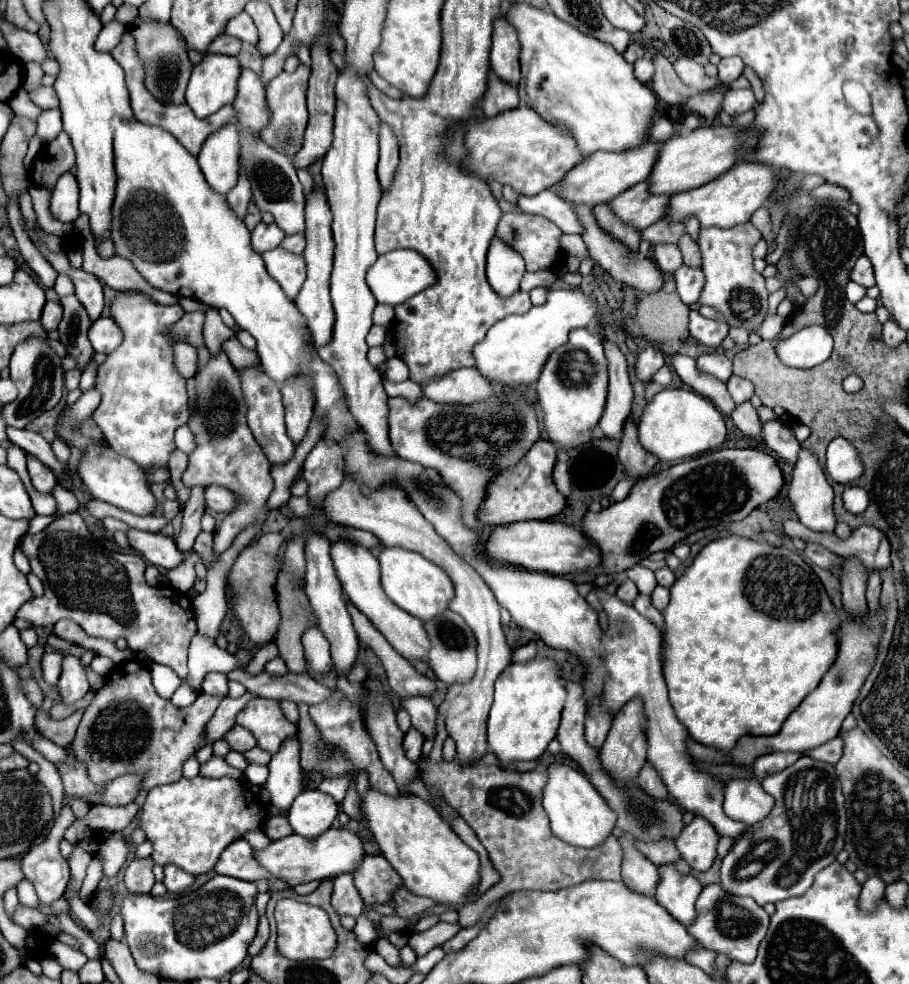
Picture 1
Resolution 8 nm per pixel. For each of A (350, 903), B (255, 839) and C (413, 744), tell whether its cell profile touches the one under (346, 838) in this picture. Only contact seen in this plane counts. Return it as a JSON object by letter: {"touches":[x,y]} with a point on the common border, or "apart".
{"A":{"touches":[342,874]},"B":{"touches":[263,848]},"C":"apart"}

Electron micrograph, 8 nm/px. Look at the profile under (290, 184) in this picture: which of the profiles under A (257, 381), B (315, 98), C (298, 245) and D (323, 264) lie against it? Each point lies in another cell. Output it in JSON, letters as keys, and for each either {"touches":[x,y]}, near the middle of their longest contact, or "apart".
{"A":"apart","B":{"touches":[293,164]},"C":{"touches":[296,233]},"D":{"touches":[304,212]}}

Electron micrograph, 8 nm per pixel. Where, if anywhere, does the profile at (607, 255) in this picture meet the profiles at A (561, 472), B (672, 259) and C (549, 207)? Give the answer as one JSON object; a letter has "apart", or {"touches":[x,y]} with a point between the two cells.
{"A":"apart","B":{"touches":[657,265]},"C":{"touches":[578,219]}}

